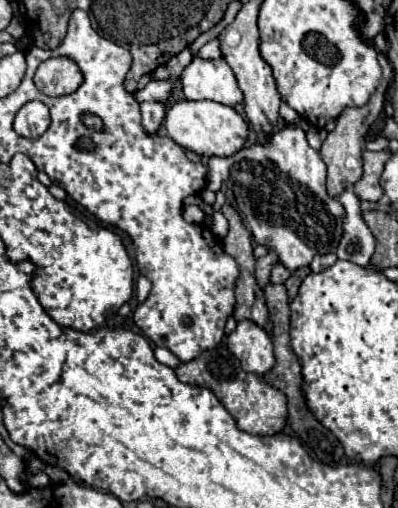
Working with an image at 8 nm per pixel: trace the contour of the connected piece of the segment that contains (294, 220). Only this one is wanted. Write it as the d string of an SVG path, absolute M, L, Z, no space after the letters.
M286 124L284 128L270 134L268 140L242 148L230 158L210 156L206 168L208 182L222 178L232 188L236 206L246 218L256 244L262 244L270 252L276 252L278 262L282 262L284 268L298 270L302 266L308 266L316 254L328 254L336 250L342 236L344 206L336 198L330 198L326 194L326 164L320 158L320 152L308 144L306 134L298 124Z

